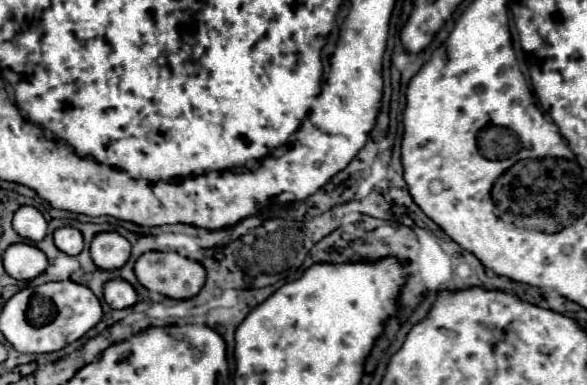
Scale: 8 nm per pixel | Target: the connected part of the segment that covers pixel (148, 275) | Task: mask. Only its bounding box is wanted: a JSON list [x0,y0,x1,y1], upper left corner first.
[135,252,205,300]

